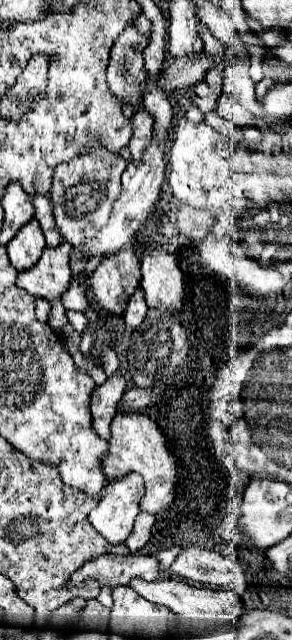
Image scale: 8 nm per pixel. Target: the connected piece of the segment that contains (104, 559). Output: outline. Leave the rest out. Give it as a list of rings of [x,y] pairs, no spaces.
[[[105,554],[105,556],[99,556],[97,560],[83,564],[77,572],[73,572],[65,586],[73,588],[73,586],[85,584],[87,580],[95,580],[99,586],[117,588],[117,586],[129,586],[133,578],[157,580],[159,572],[161,572],[159,562],[153,556]]]

